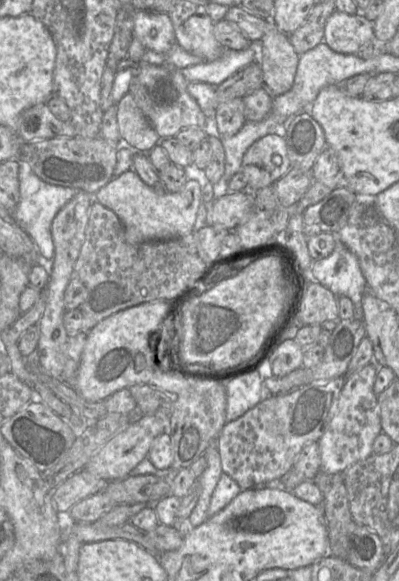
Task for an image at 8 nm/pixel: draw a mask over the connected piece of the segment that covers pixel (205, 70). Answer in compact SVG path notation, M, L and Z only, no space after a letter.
M252 43L243 50L226 49L213 62L203 62L181 70L188 82L205 82L220 85L236 72L257 62L258 43Z

